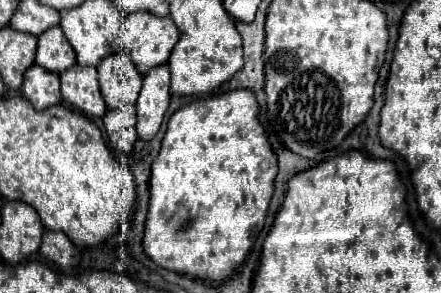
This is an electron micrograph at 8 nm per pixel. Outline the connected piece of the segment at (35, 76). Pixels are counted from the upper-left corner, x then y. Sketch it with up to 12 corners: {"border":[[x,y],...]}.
{"border":[[34,64],[22,94],[36,110],[60,102],[58,74]]}

